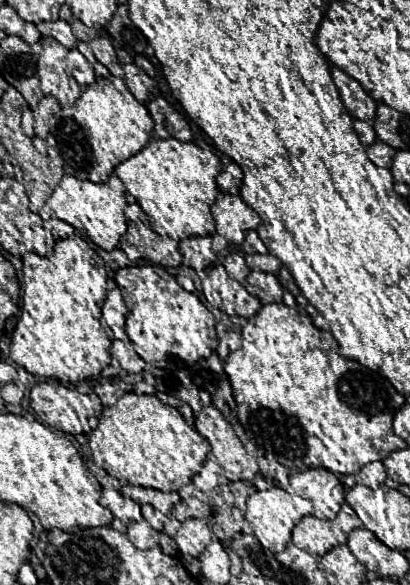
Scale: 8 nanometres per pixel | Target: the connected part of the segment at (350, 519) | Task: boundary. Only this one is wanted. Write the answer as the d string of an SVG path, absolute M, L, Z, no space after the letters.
M344 503L334 521L322 521L314 515L302 517L292 529L292 543L298 549L308 551L310 555L324 555L334 545L346 543L346 537L352 529L362 527L358 515Z

